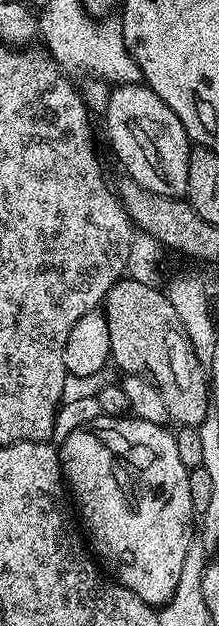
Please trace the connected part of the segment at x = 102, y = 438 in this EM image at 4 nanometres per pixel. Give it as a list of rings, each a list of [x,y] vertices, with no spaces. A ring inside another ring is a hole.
[[[103,416],[97,418],[94,422],[89,422],[80,428],[76,428],[74,432],[68,432],[68,436],[61,439],[60,442],[62,477],[65,485],[68,487],[69,493],[72,495],[73,501],[74,498],[78,501],[78,510],[82,513],[83,523],[81,522],[81,525],[84,527],[84,530],[84,525],[86,525],[87,531],[85,530],[85,533],[88,535],[89,545],[92,547],[97,561],[107,571],[110,569],[111,572],[109,571],[109,573],[117,581],[121,582],[124,588],[128,588],[133,594],[140,596],[140,600],[144,600],[147,604],[155,608],[165,606],[166,601],[176,592],[176,584],[180,584],[180,568],[184,568],[184,556],[188,552],[190,543],[196,534],[196,515],[192,508],[192,495],[188,489],[190,471],[187,470],[186,465],[180,460],[180,455],[176,449],[174,434],[168,431],[169,429],[166,426],[148,424],[148,420],[140,420],[133,416],[124,418],[107,418]]]

